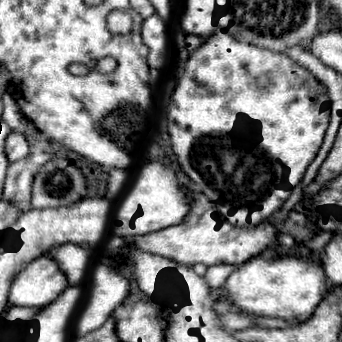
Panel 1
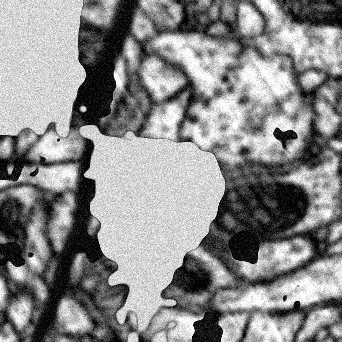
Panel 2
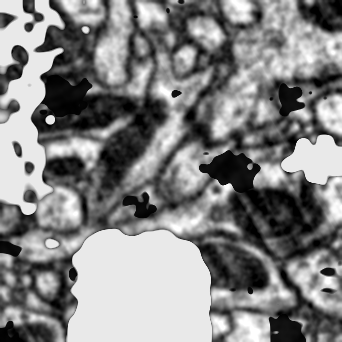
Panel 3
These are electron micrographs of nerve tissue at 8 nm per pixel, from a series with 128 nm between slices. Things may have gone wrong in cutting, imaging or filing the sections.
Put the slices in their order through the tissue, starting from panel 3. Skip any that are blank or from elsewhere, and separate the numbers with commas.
3, 2, 1

